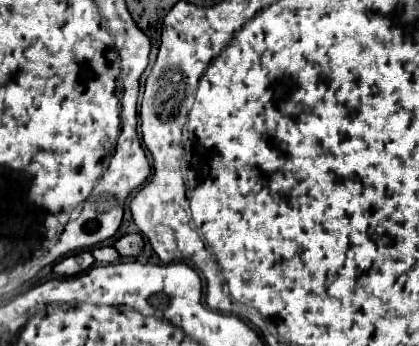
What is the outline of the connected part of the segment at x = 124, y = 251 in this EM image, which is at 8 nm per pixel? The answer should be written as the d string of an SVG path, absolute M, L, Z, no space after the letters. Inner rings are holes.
M126 234L114 242L114 248L118 250L118 254L122 258L132 258L132 256L138 256L142 252L142 244L144 242L142 242L140 234Z

